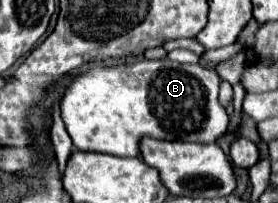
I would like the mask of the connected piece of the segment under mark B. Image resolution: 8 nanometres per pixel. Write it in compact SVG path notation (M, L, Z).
M169 59L161 61L135 61L119 67L91 67L69 85L61 101L61 117L73 145L81 151L111 153L119 157L139 157L139 141L143 137L165 141L189 141L189 143L213 143L229 125L229 115L219 103L221 77L215 69L207 69L201 63L181 65Z

